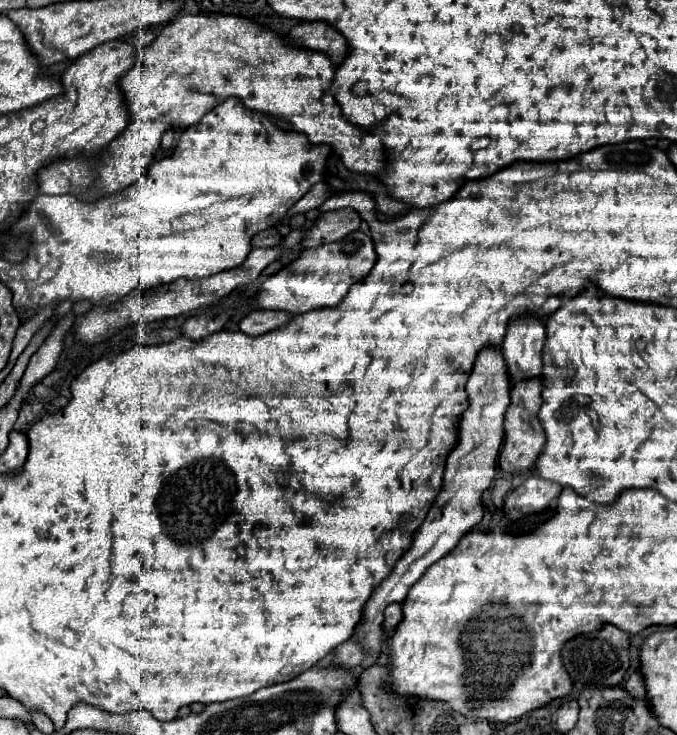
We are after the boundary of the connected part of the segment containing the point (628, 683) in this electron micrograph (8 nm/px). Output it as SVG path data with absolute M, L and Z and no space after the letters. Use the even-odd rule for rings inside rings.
M635 670L627 680L625 680L625 690L629 692L629 696L633 696L635 700L643 700L645 698L645 684L641 680L639 670Z

